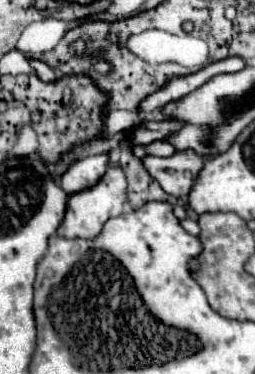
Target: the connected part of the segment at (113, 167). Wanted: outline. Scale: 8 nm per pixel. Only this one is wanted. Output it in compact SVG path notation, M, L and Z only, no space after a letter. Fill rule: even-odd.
M110 164L108 172L92 188L86 188L84 192L76 192L76 196L68 196L66 216L60 228L56 230L56 234L62 238L96 238L108 218L120 216L124 212L126 186L128 184L126 184L124 170L118 164Z

